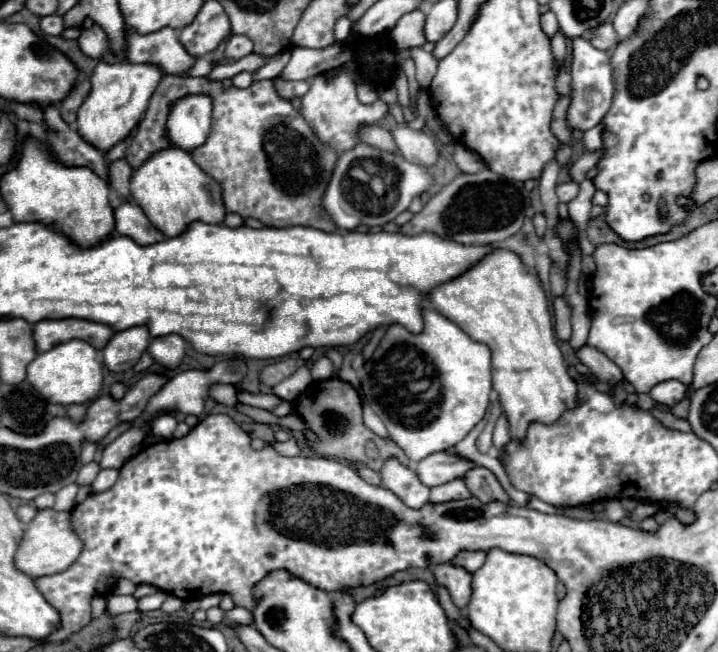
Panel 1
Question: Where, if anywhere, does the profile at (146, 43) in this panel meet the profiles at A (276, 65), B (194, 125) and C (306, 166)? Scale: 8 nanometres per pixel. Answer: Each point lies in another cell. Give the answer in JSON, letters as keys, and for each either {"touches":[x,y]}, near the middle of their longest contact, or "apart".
{"A":"apart","B":"apart","C":{"touches":[174,74]}}

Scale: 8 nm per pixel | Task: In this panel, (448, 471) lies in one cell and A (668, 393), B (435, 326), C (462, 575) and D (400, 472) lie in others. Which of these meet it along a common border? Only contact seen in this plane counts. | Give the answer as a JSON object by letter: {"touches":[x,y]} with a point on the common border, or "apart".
{"A":"apart","B":{"touches":[431,454]},"C":"apart","D":{"touches":[419,477]}}

